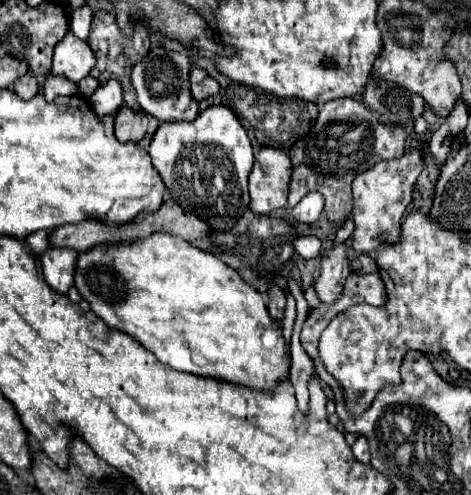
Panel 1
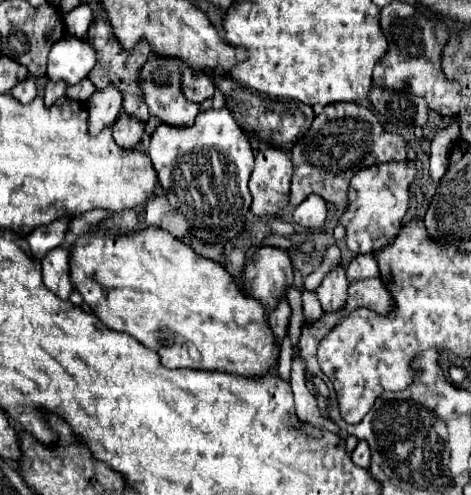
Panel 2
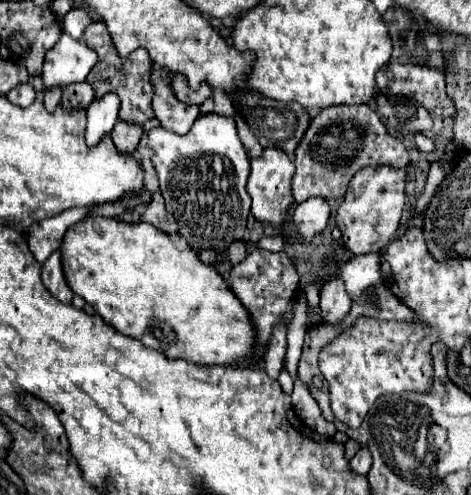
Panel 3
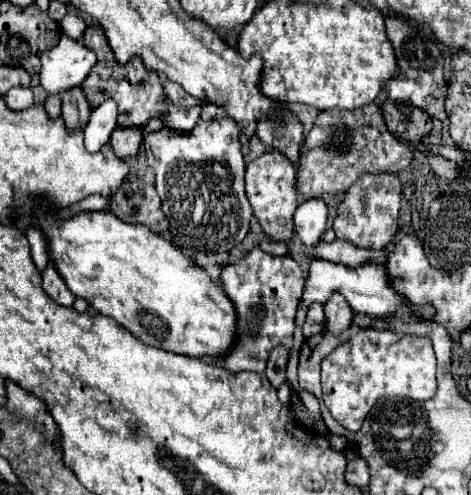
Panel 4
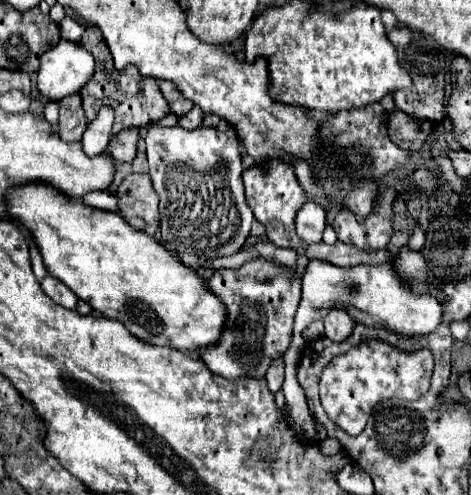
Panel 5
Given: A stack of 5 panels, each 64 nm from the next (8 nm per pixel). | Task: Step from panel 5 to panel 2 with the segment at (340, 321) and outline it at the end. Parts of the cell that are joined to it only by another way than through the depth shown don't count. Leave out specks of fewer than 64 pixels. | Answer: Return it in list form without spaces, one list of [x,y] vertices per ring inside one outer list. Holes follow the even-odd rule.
[[[336,266],[320,284],[316,290],[316,296],[322,304],[324,312],[338,312],[346,306],[348,298],[348,280],[344,276],[344,268]]]

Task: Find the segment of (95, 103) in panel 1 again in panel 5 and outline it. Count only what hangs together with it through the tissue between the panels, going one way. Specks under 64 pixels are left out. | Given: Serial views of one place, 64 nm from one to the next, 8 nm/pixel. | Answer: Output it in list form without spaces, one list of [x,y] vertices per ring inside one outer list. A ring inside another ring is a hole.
[[[102,108],[100,116],[96,116],[92,124],[88,124],[82,136],[82,148],[86,156],[100,156],[106,152],[106,146],[110,142],[112,122],[114,122],[112,108]]]

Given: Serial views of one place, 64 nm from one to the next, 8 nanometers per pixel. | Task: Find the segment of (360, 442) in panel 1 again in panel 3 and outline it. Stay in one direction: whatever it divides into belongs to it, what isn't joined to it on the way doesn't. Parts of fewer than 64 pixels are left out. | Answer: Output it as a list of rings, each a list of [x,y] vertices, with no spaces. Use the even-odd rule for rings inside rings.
[[[360,448],[356,452],[356,456],[352,458],[352,472],[360,474],[360,476],[368,476],[368,472],[372,465],[372,457],[369,450]]]

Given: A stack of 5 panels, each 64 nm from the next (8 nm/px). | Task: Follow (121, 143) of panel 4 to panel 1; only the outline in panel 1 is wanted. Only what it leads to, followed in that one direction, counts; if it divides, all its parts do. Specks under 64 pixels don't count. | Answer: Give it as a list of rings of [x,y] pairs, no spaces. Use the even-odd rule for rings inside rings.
[[[120,108],[114,118],[114,134],[120,142],[140,142],[146,134],[148,118],[144,112],[128,112],[128,108]]]

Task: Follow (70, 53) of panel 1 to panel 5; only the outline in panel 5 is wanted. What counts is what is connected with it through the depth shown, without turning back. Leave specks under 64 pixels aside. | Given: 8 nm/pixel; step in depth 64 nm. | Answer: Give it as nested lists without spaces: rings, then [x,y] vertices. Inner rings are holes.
[[[60,40],[58,46],[40,56],[36,86],[50,102],[80,92],[94,74],[94,58],[76,42]]]

